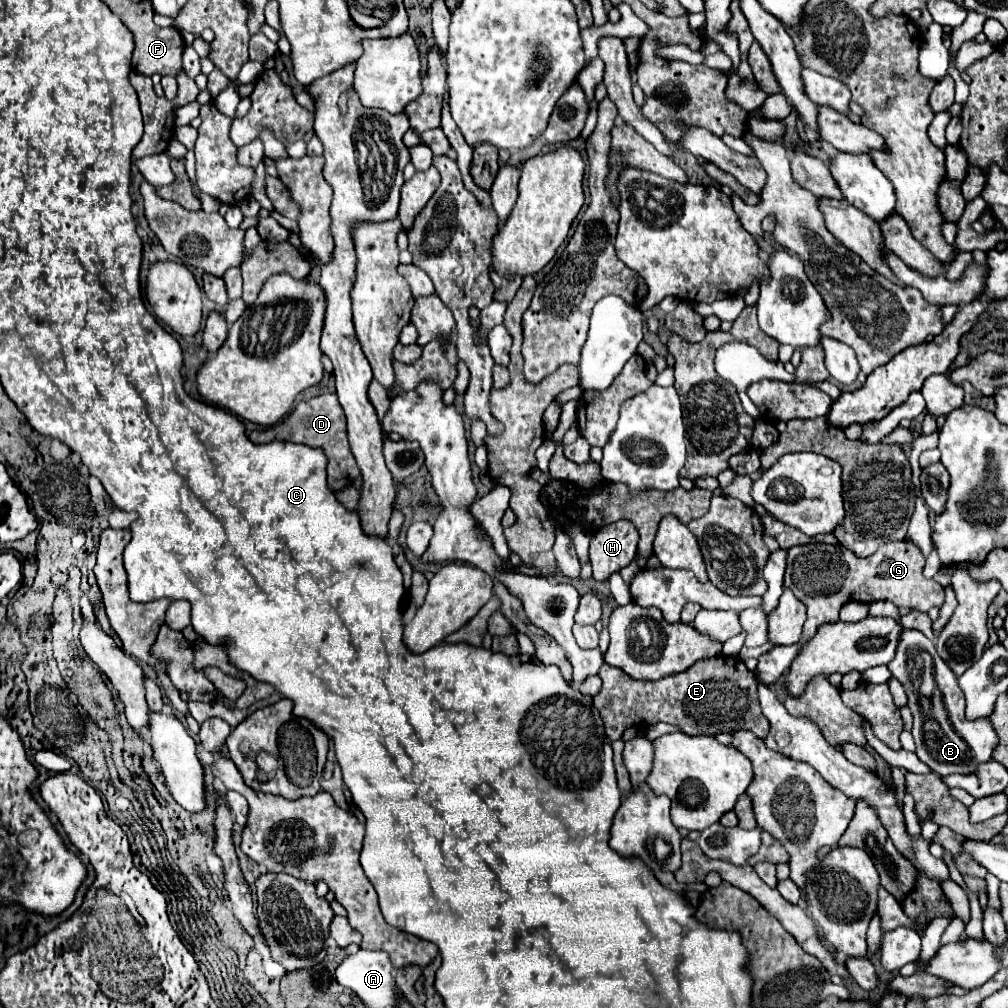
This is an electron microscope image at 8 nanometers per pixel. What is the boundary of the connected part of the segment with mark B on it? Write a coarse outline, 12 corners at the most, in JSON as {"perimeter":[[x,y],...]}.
{"perimeter":[[920,630],[888,664],[908,694],[916,756],[968,774],[996,748],[966,720],[954,672]]}

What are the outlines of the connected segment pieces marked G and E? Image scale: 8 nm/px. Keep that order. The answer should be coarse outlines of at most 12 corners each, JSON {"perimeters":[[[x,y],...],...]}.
{"perimeters":[[[908,540],[868,558],[788,550],[784,586],[808,608],[802,638],[850,600],[928,612],[944,588]],[[716,656],[656,682],[602,664],[606,736],[676,724],[768,734],[758,678]]]}

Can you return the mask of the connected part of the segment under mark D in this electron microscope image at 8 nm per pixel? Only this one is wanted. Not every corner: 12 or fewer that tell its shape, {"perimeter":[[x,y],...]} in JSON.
{"perimeter":[[336,394],[300,402],[250,440],[300,442],[328,456],[336,492],[360,476]]}

